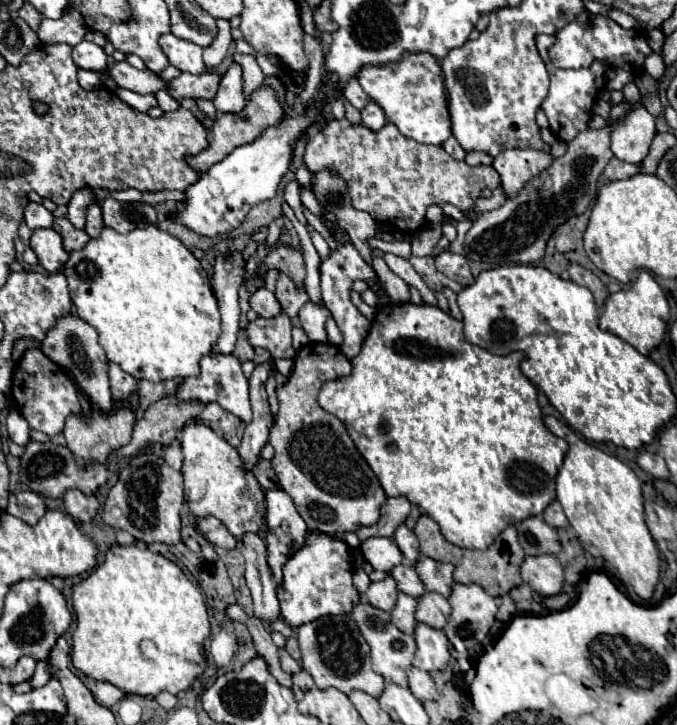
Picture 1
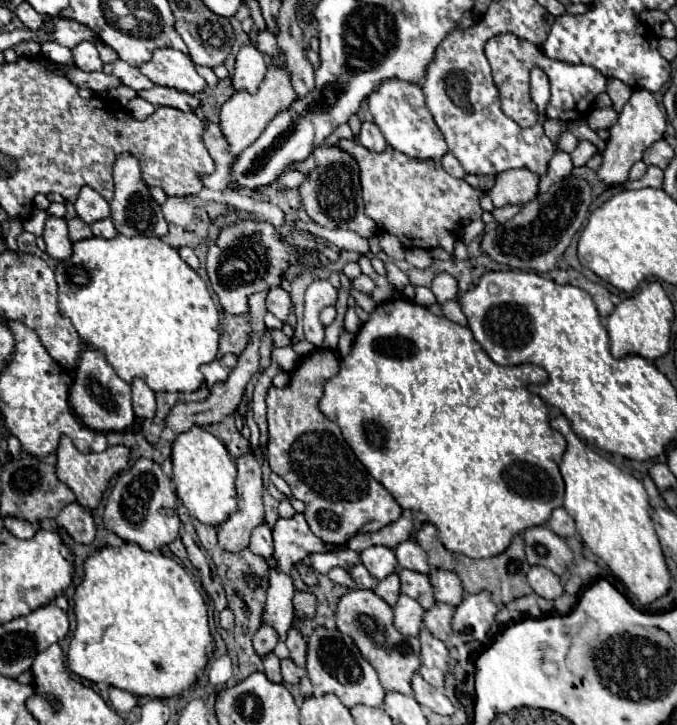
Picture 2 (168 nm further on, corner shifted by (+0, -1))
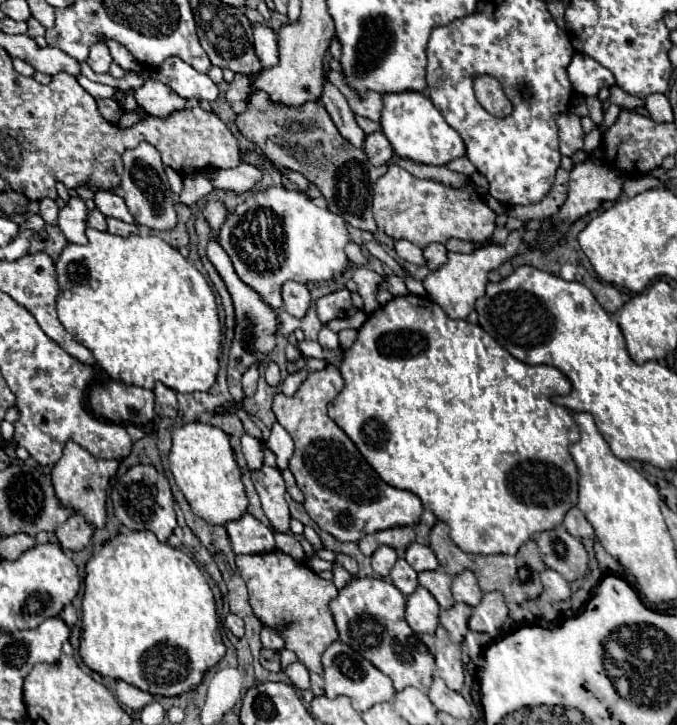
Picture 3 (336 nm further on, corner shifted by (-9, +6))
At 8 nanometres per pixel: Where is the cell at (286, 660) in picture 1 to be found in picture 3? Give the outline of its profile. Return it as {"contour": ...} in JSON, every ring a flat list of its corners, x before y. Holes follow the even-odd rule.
{"contour":[[292,663,292,665,288,665,286,669,284,669,284,673,290,677,290,681,294,683,294,687,296,689,310,689,310,673,308,673,308,669,302,665,302,663]]}

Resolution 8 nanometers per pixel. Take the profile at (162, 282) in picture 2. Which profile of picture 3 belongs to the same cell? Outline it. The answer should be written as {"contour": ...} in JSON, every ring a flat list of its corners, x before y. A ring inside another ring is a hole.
{"contour":[[88,229,86,237,86,245,68,243,60,253,60,259,54,263,60,287,56,311,64,329,92,351,96,363,114,381,150,391,158,381,180,393,208,391,218,373,222,327,216,297,202,273,198,273,174,247,164,243,160,237,130,235,124,239,96,229]]}

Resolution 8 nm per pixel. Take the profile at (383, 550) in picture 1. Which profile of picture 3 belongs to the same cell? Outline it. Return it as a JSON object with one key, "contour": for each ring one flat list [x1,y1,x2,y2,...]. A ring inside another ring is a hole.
{"contour":[[382,545,382,547,378,547,378,549,374,551,374,555,372,555,372,569,374,569,378,575,386,577,386,575,390,573,392,565,396,563,396,559,398,559,398,553,396,553,392,547]]}

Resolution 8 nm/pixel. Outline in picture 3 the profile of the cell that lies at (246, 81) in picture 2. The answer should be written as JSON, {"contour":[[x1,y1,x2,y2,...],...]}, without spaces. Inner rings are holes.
{"contour":[[254,23,254,49,266,69,278,65,278,37,272,27]]}

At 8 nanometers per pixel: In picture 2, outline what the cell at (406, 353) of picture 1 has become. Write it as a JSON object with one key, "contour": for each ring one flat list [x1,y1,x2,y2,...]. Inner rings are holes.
{"contour":[[393,298,393,300,381,302,375,308,375,312,369,316,369,320,361,326,351,354,341,360,339,374,325,382,325,392,323,392,323,398,319,400,319,408,327,418,337,418,343,438,353,448,353,452,357,454,361,464,367,468,367,472,379,484,383,484,389,490,389,494,397,500,397,504,401,508,419,510,419,512,427,514,429,522,437,526,439,540,447,550,459,552,459,554,465,554,471,558,491,558,495,554,501,554,509,546,513,534,519,534,525,528,547,522,553,508,563,504,565,484,563,484,559,471,559,462,561,462,561,456,563,456,567,444,565,444,565,438,549,426,545,402,539,396,529,392,529,388,527,388,529,372,543,372,543,368,535,366,535,364,501,366,501,364,493,362,479,348,479,344,473,340,473,334,469,328,459,326,447,318,435,316,425,306,413,304,411,300,405,300,405,298,395,300]]}

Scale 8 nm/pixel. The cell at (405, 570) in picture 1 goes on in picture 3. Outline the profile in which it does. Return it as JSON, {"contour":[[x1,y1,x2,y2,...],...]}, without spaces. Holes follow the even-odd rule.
{"contour":[[434,569,434,571,422,571,418,575,418,583,422,587,426,587,434,599,440,603,442,609,450,609,454,605,454,597,450,593,450,585,452,585,452,577,442,571,442,569]]}

